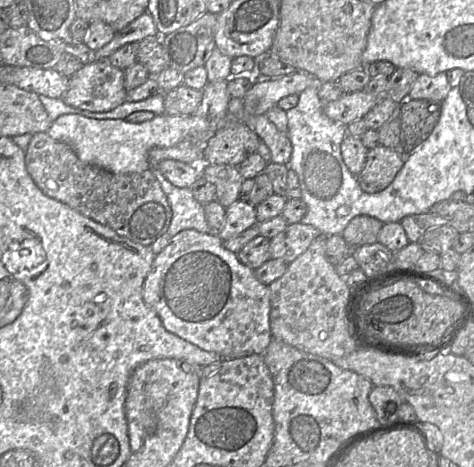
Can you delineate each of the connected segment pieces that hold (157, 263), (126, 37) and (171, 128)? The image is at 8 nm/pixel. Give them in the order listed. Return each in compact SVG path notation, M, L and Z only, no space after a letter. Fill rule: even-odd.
M193 229L183 230L174 235L162 252L155 256L152 267L144 280L142 293L145 303L158 315L166 330L206 351L217 353L222 359L233 359L252 354L261 355L273 339L270 327L271 301L268 285L260 282L256 278L254 270L241 263L236 253L226 249L218 236Z
M148 11L144 12L126 28L116 32L113 39L96 50L97 60L107 60L117 49L125 44L139 42L147 37L159 36L155 22Z
M166 113L154 117L150 121L142 123L131 123L125 119L98 120L86 118L77 114L61 115L53 121L47 134L53 139L70 145L78 158L87 164L97 166L115 174L141 173L152 169L149 161L149 153L155 148L168 148L179 144L182 141L205 143L221 128L228 119L229 114L223 120L207 119L197 115L171 116Z

